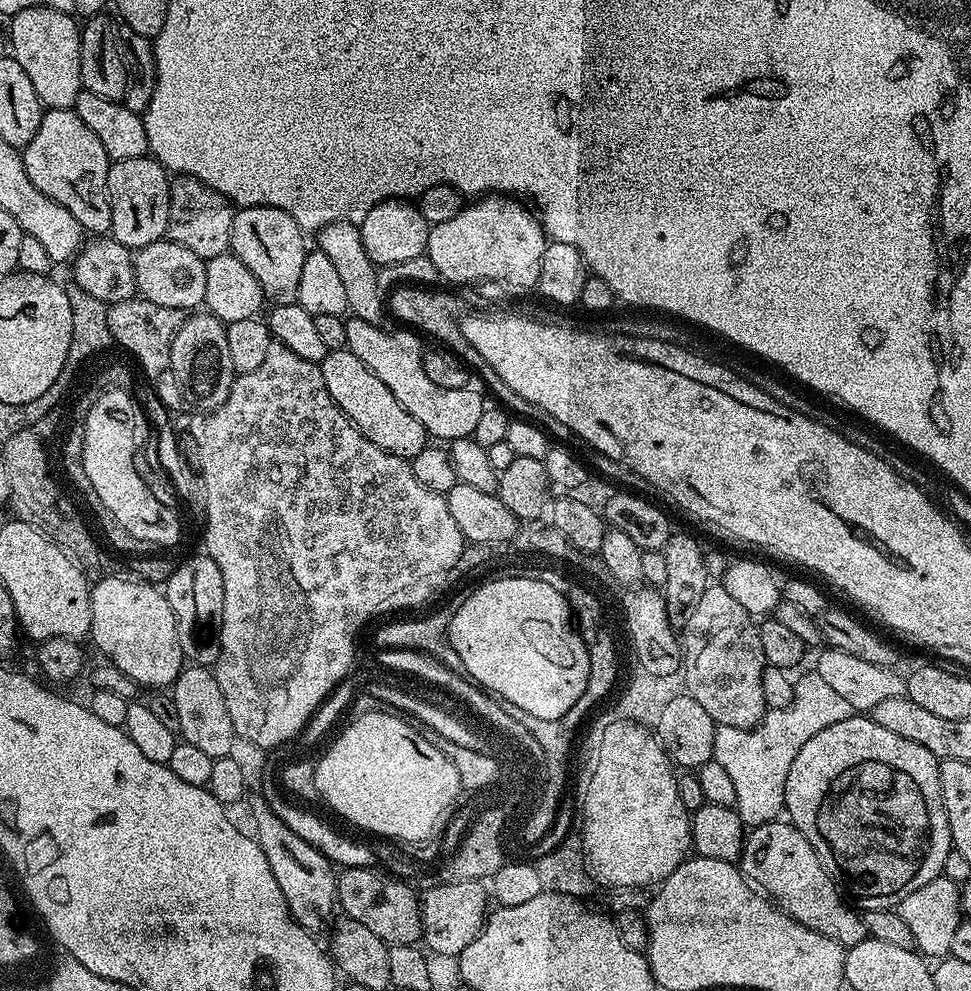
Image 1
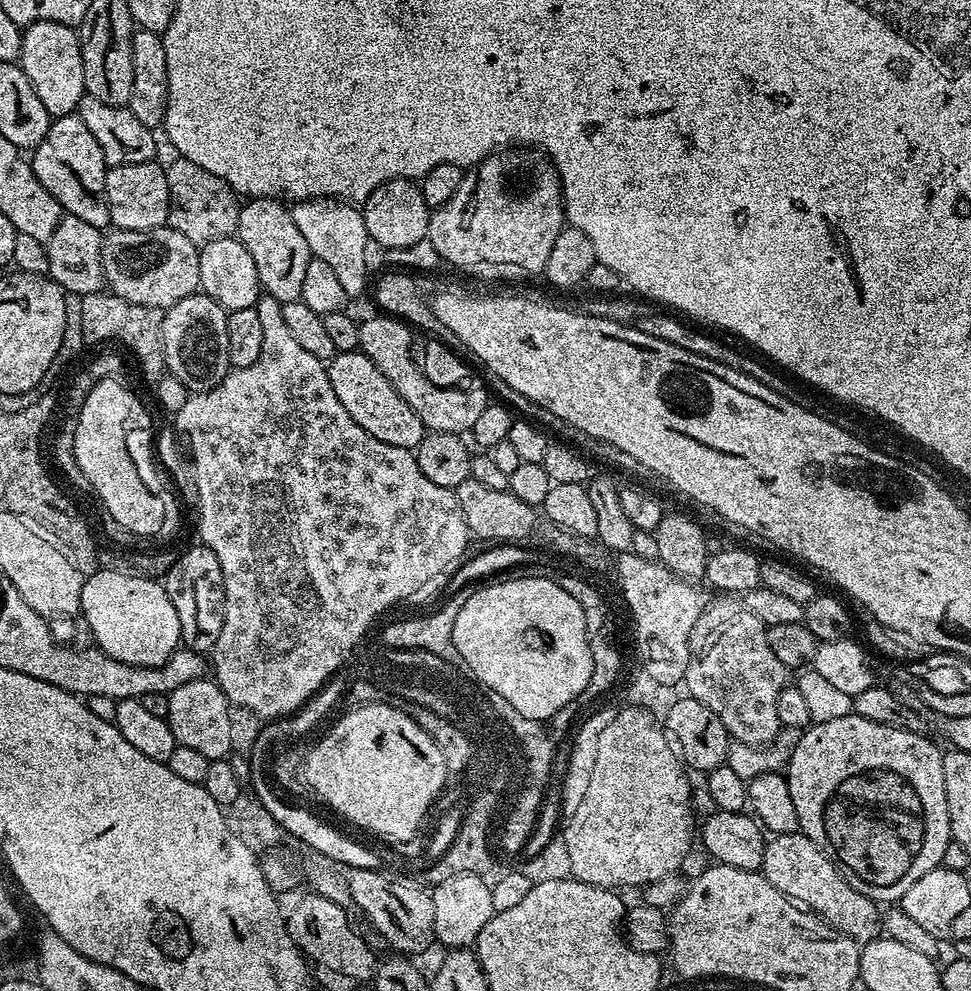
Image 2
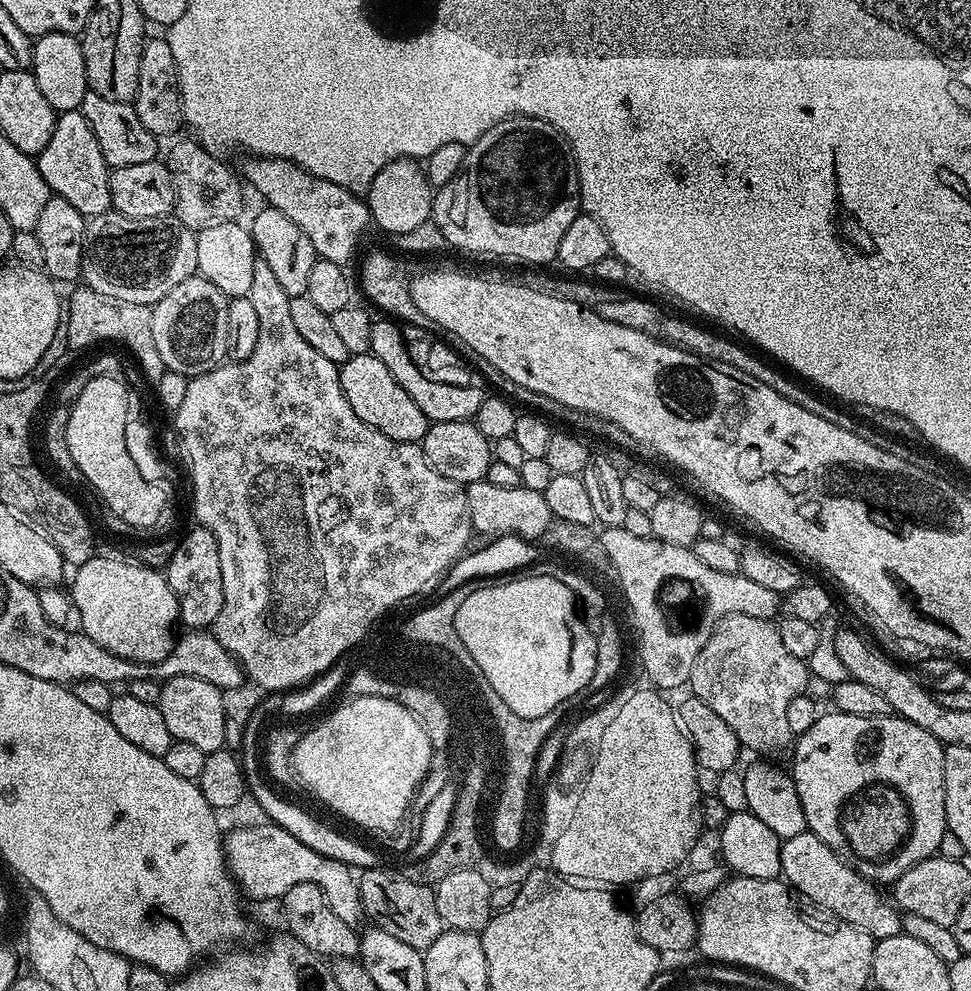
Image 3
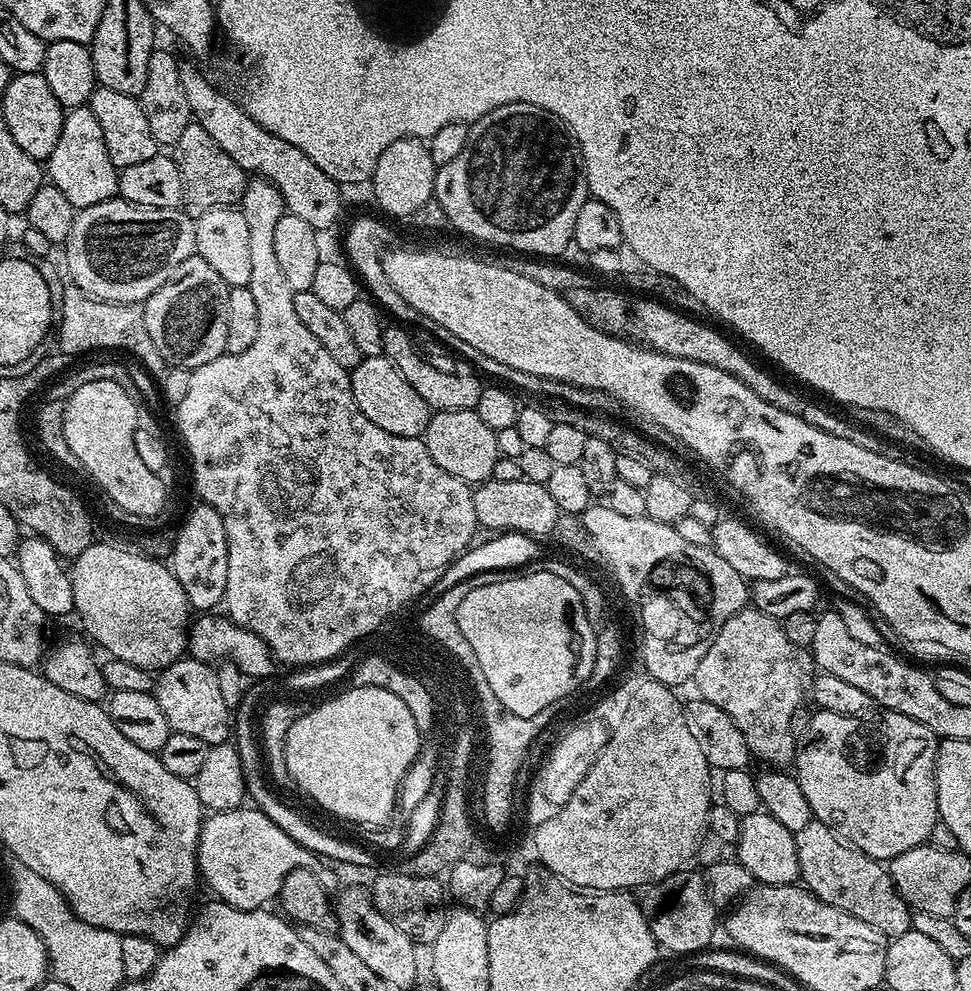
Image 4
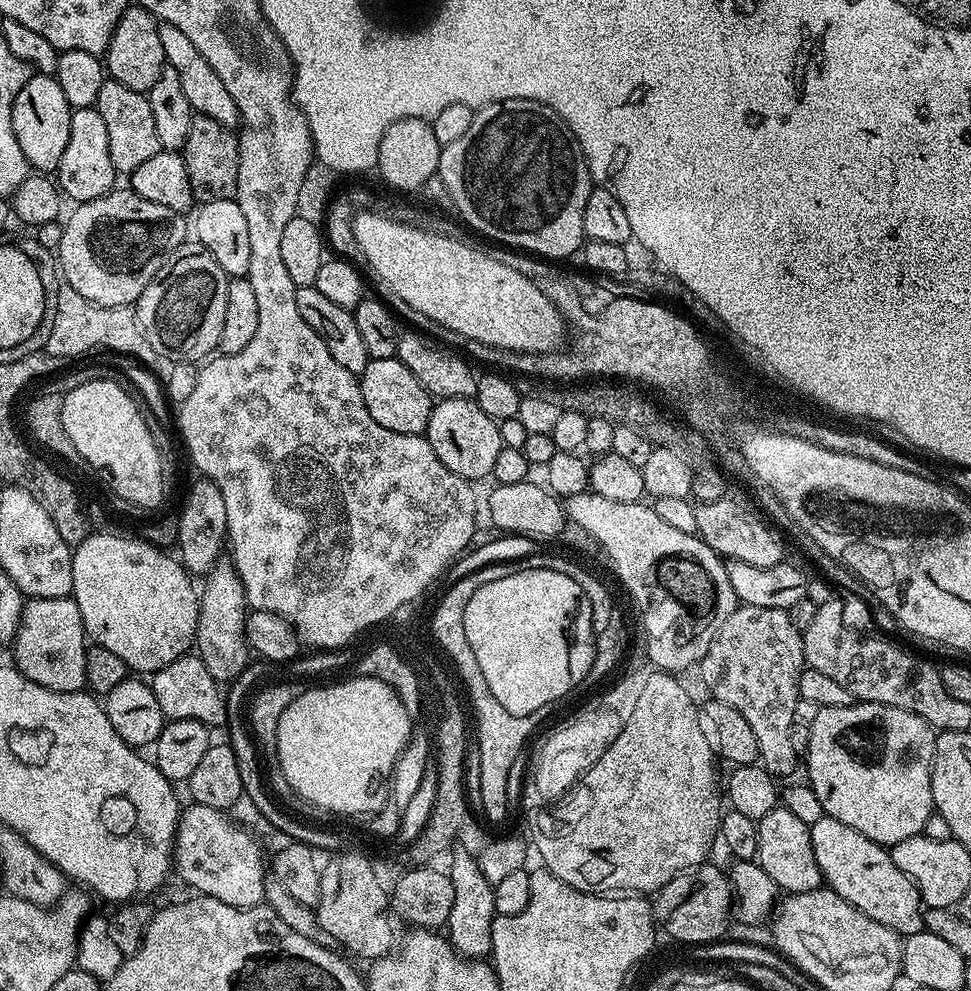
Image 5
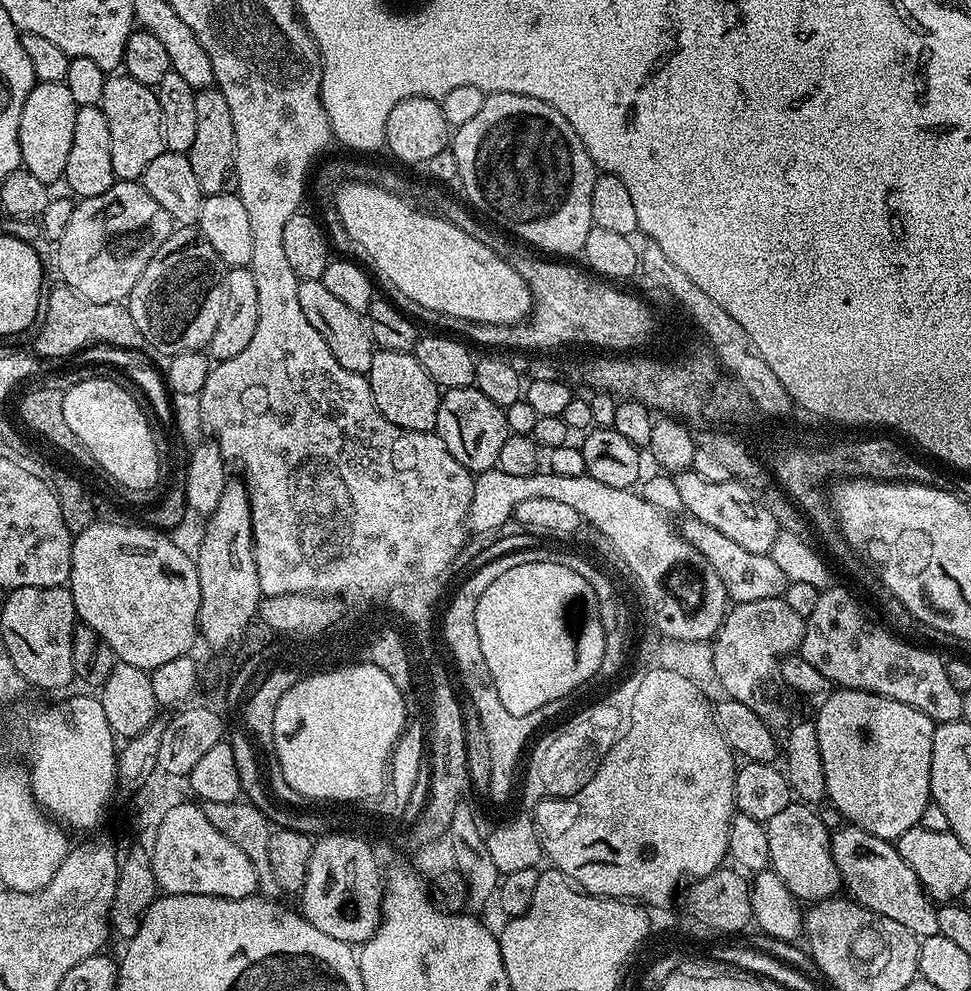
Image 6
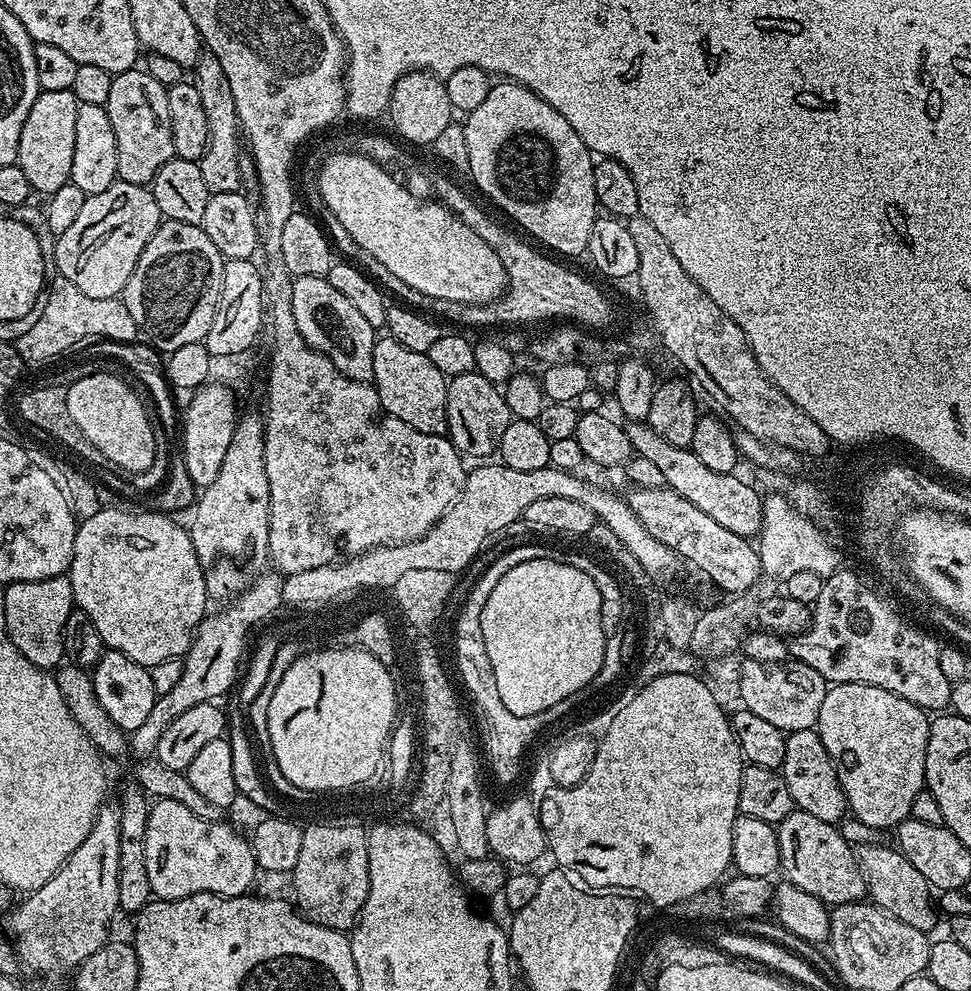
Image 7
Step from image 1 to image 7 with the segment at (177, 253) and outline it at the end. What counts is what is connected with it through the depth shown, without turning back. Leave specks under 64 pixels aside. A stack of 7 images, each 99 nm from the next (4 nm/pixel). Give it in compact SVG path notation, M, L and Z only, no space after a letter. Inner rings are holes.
M122 179L93 196L85 196L82 211L66 234L55 237L56 269L61 276L70 278L82 294L89 298L117 298L123 293L146 242L162 223L158 202L143 184L131 184Z

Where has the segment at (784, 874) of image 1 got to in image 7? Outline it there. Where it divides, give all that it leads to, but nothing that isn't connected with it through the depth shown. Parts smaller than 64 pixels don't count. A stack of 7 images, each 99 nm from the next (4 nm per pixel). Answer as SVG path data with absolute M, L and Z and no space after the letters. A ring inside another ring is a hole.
M866 845L858 852L860 861L860 873L868 887L867 899L877 908L886 910L894 918L906 922L906 926L914 926L914 930L922 930L926 933L933 931L936 924L936 904L932 901L933 889L910 866L910 862L900 853L899 847L878 845ZM892 847L892 848L890 848Z

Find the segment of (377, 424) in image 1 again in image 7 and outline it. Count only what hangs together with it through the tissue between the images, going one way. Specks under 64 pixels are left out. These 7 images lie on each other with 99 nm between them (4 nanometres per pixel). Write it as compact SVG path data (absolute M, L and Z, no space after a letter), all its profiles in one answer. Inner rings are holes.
M384 334L374 346L374 374L371 383L376 389L382 406L394 418L402 418L406 426L414 426L422 434L443 436L448 431L446 402L448 401L448 380L430 362L427 352L406 350L402 342Z

